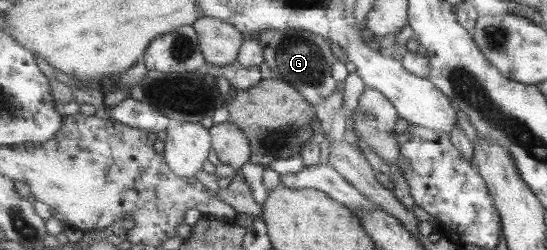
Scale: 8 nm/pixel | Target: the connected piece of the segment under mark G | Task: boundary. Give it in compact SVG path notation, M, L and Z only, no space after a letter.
M302 29L266 30L259 35L264 47L265 63L270 68L270 75L292 84L305 96L310 104L320 104L338 90L338 81L332 76L336 58L332 54L328 39Z

